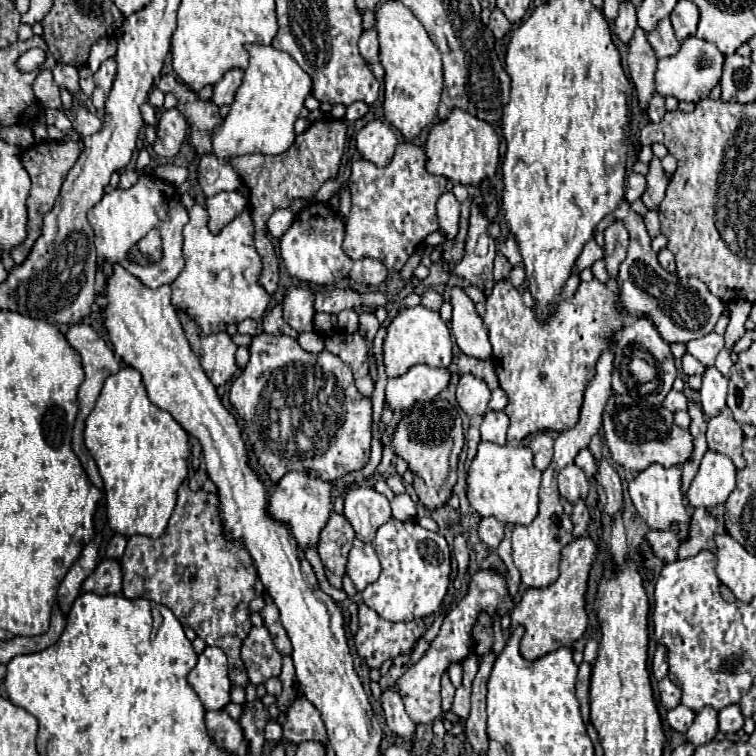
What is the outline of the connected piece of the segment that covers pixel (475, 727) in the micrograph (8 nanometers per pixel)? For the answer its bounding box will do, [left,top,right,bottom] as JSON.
[465,650,495,752]

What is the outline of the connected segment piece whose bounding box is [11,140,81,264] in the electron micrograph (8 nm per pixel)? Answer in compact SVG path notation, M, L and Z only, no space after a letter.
M65 140L65 142L39 142L39 144L33 144L31 148L27 148L23 154L21 154L21 160L23 160L23 166L25 170L29 172L31 176L31 192L29 192L29 198L27 198L27 212L29 212L29 220L27 220L27 238L25 242L21 242L21 246L15 246L11 250L11 258L15 260L15 264L21 264L33 242L39 238L41 234L41 226L43 226L43 216L53 208L55 204L55 198L59 196L59 190L61 190L61 184L67 176L67 172L73 168L73 164L77 162L81 154L81 148L77 142L73 140Z

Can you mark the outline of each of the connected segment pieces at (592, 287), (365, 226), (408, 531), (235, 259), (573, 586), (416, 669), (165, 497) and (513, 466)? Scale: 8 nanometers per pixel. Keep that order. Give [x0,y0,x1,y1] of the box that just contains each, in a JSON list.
[[483,278,629,442],[343,142,447,272],[361,518,451,622],[171,204,271,334],[511,536,597,660],[397,570,513,724],[85,366,189,538],[467,442,541,524]]

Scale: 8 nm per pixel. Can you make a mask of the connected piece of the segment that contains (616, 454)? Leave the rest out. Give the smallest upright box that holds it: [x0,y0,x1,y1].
[603,394,693,472]

